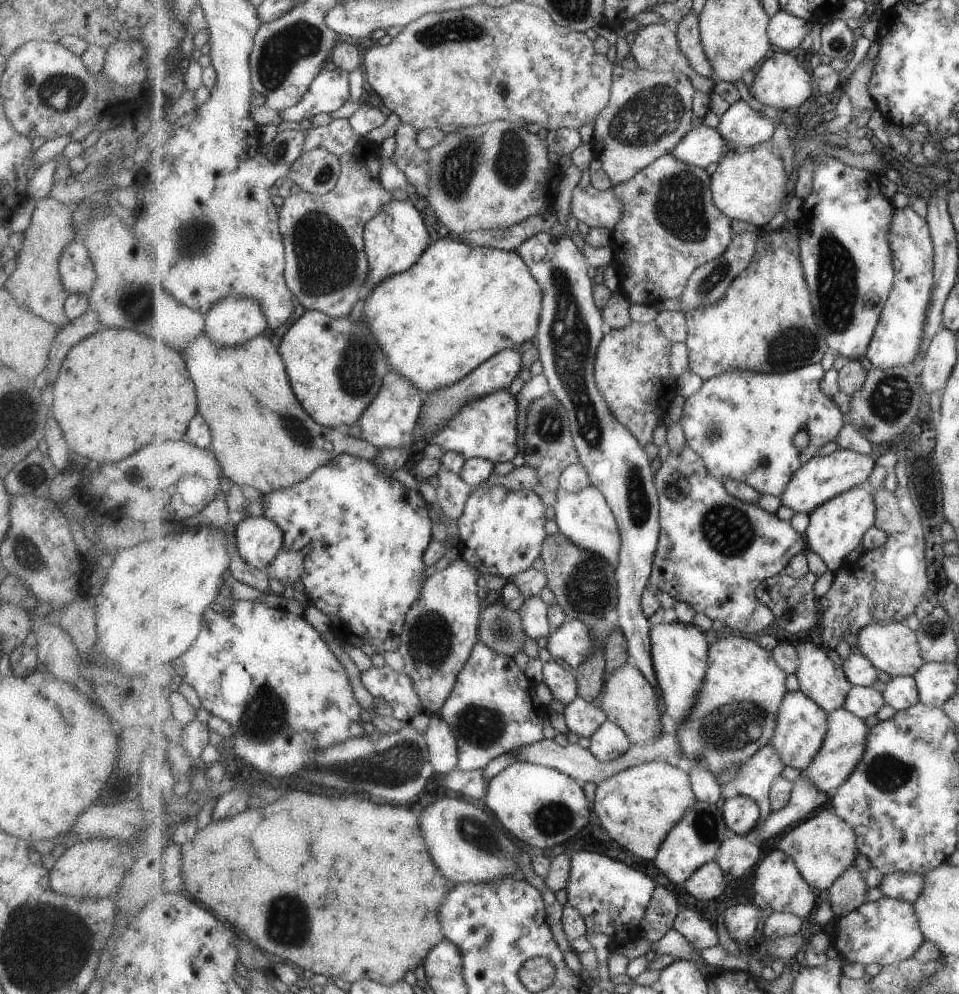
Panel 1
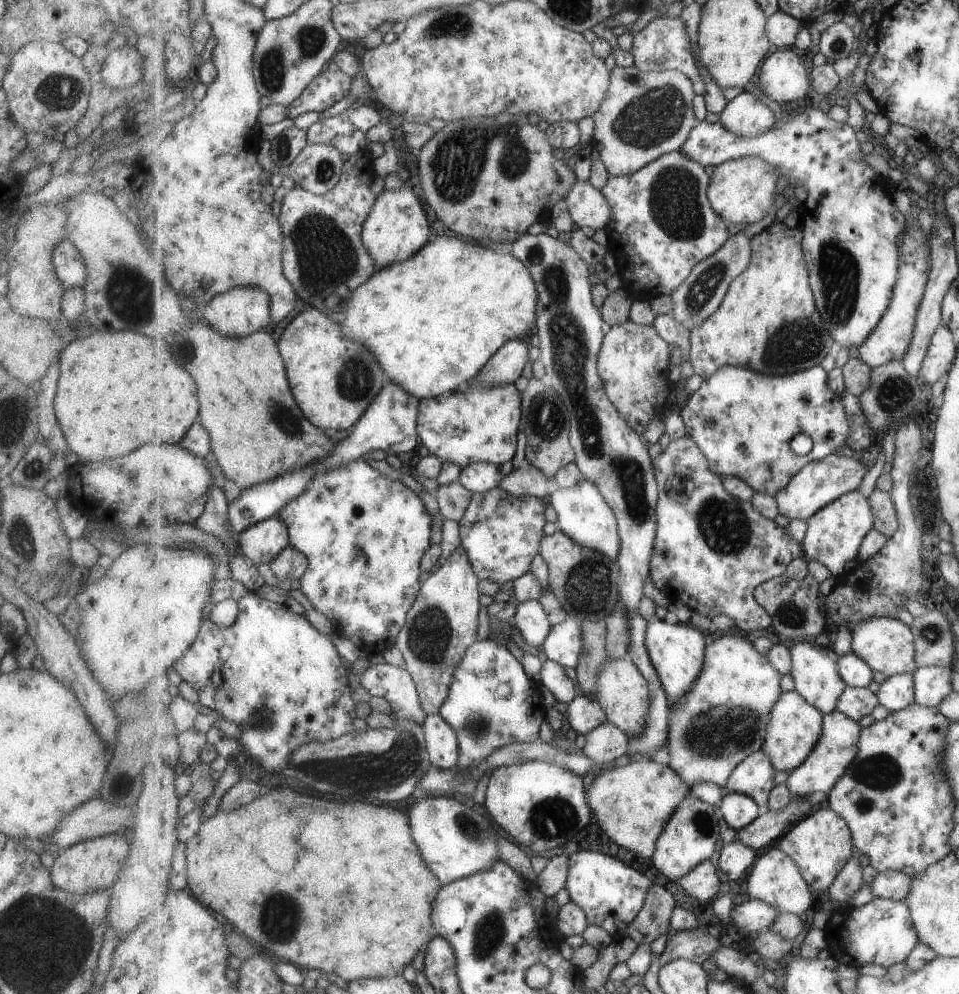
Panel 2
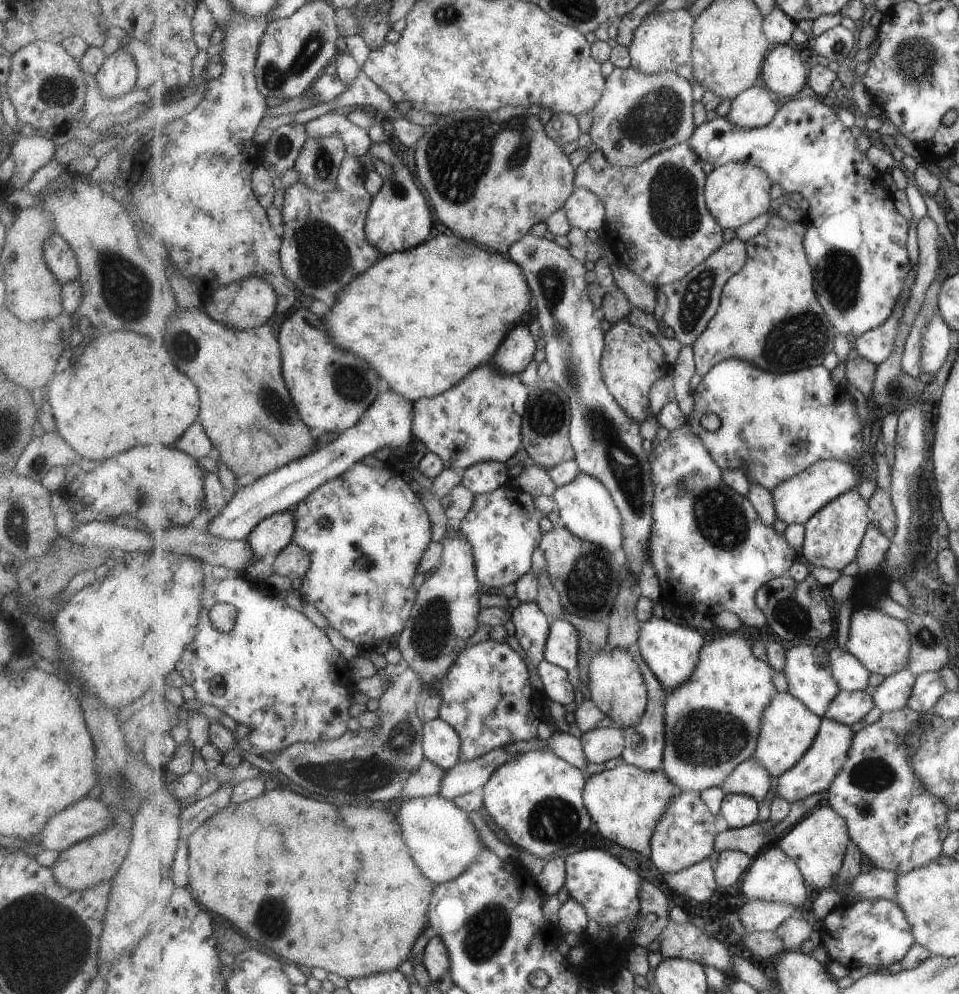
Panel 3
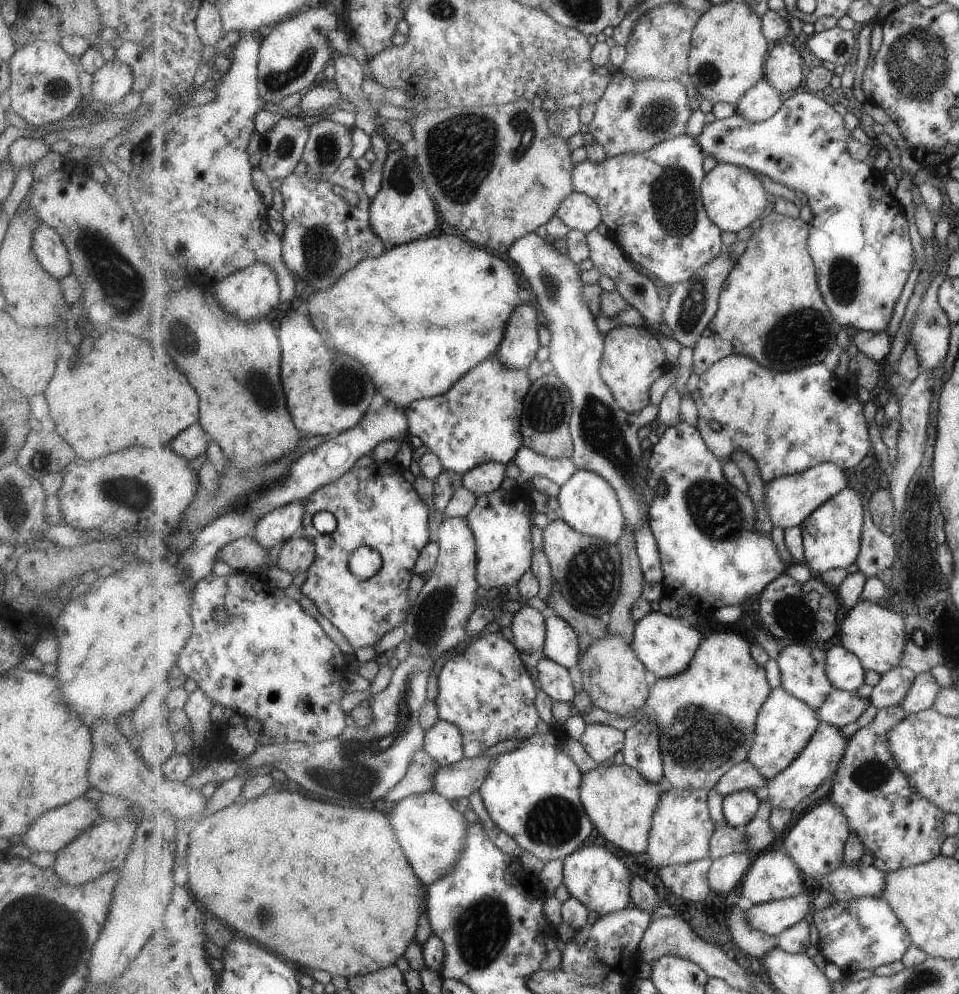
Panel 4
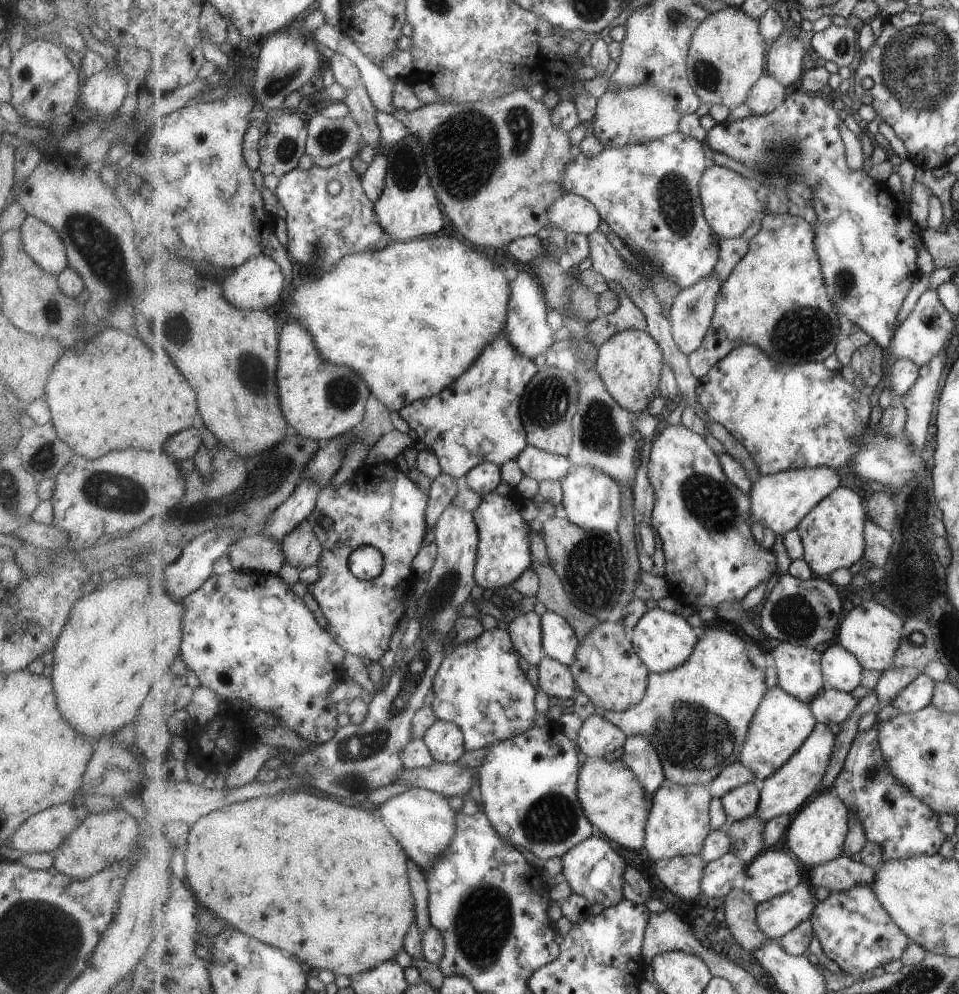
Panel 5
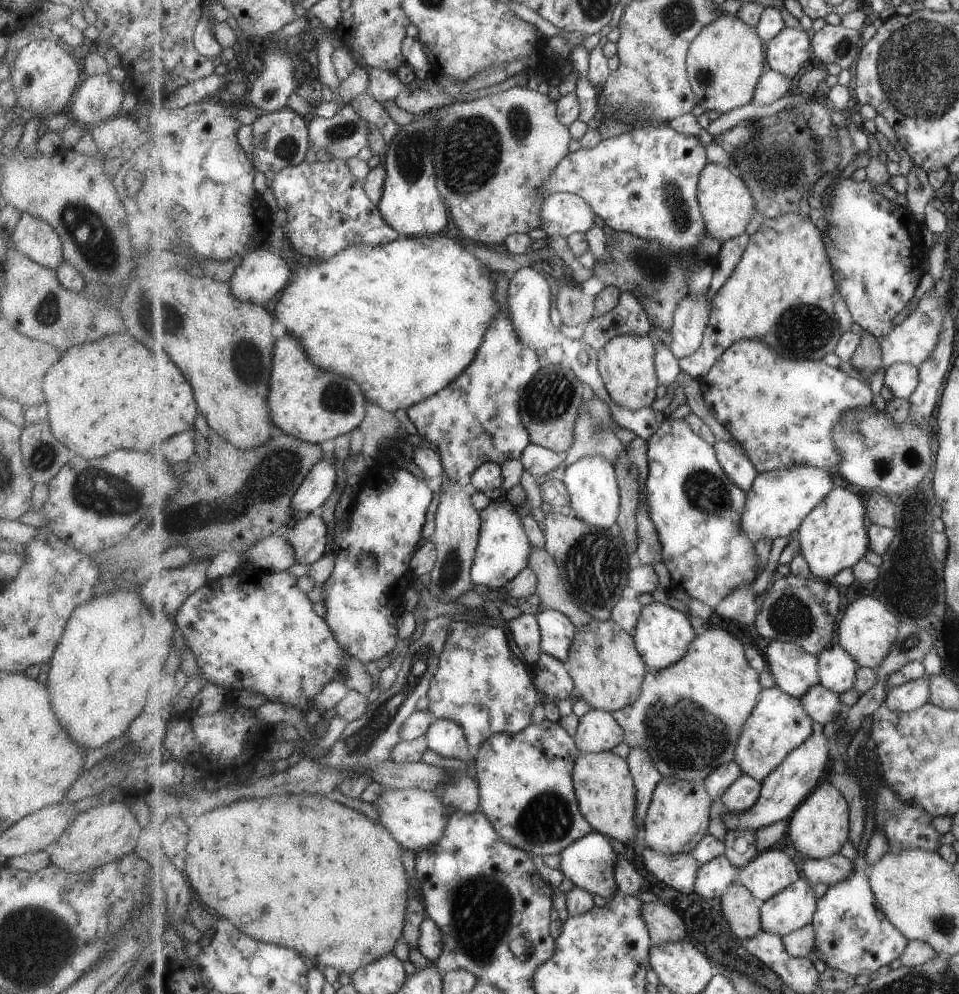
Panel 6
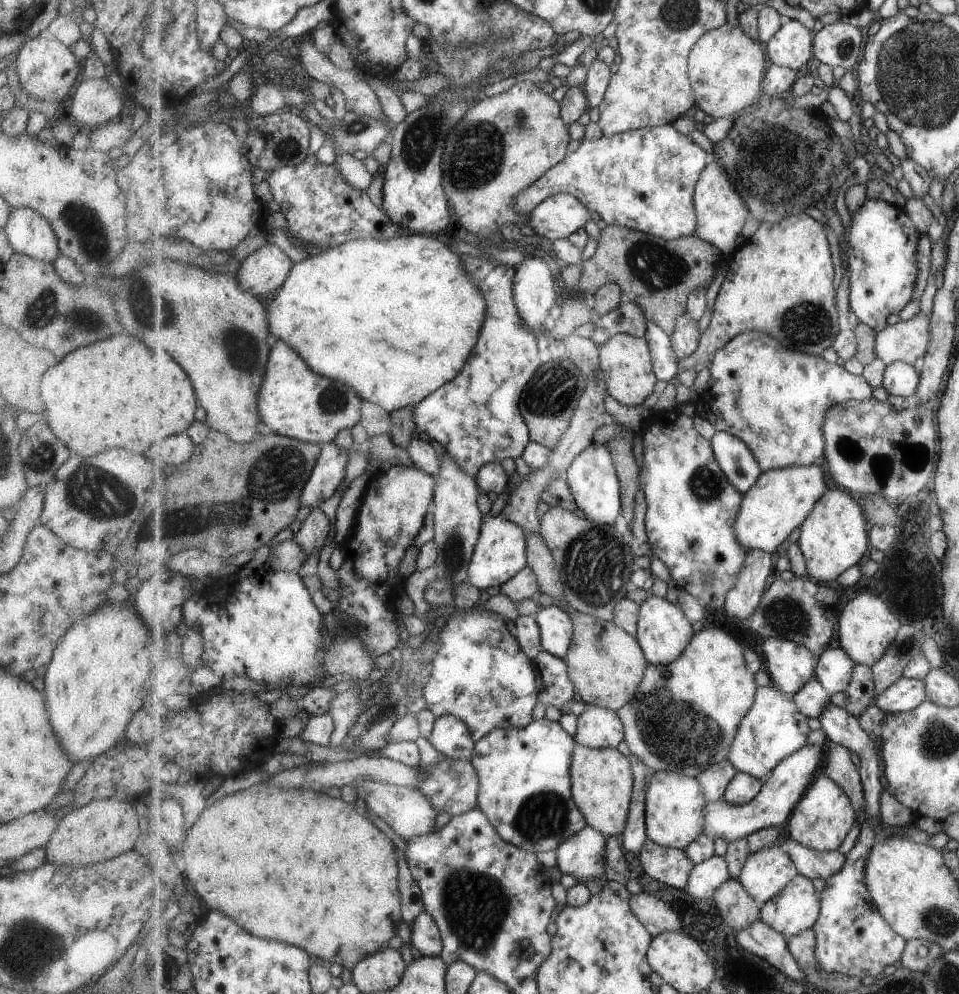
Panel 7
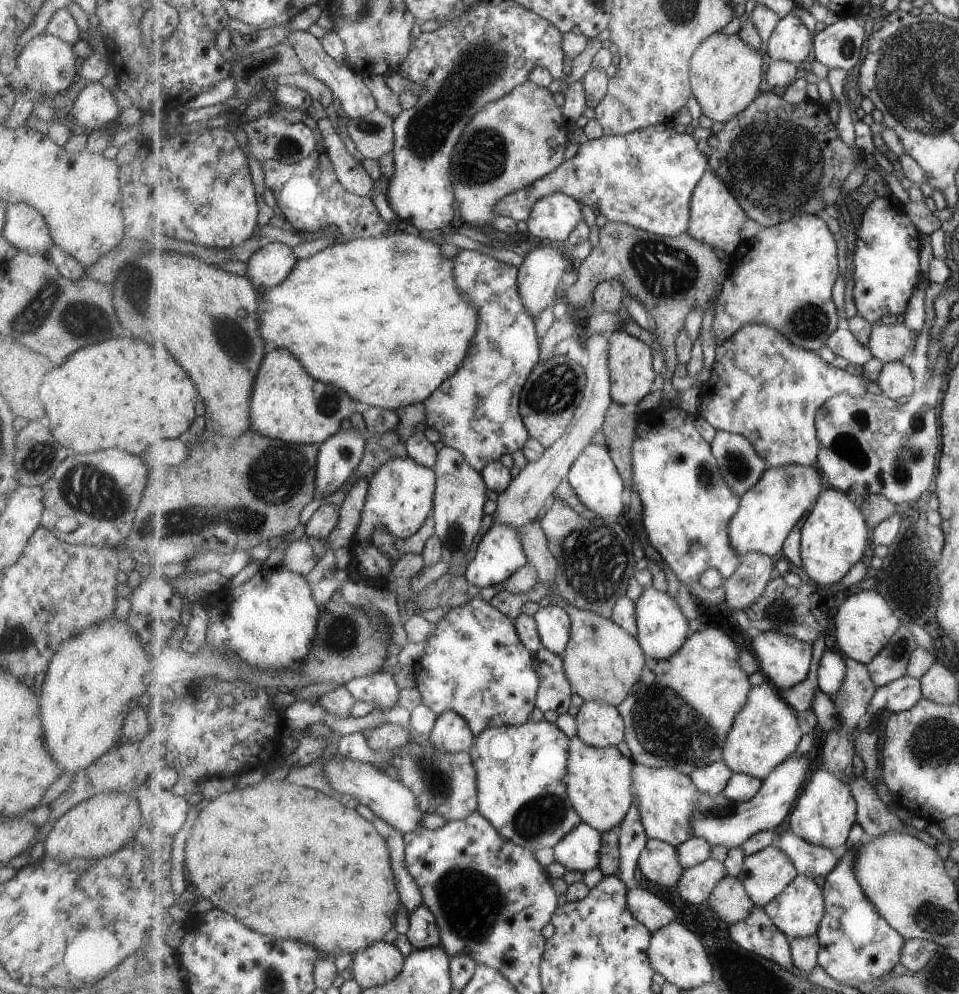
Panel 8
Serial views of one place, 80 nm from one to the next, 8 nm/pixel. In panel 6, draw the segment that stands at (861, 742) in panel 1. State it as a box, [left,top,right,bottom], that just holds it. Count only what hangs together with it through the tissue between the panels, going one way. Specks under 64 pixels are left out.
[724,722,831,832]

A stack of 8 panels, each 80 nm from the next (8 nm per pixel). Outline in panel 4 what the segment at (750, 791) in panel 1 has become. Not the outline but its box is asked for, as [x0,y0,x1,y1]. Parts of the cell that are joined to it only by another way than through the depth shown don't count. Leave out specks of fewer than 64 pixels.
[714,760,768,797]

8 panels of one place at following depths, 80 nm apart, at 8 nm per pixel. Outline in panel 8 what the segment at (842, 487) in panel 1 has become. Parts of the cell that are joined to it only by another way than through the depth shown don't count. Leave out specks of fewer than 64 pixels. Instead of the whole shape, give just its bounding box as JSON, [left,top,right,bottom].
[730,465,823,556]

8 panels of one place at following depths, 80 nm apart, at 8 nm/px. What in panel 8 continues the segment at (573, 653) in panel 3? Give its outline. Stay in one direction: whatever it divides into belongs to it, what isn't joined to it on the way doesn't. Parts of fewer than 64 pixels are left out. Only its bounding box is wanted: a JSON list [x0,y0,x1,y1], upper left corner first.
[534,605,571,656]

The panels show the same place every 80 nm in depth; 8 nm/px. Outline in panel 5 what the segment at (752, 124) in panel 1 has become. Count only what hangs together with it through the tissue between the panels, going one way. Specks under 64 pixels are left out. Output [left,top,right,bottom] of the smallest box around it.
[745,73,788,115]

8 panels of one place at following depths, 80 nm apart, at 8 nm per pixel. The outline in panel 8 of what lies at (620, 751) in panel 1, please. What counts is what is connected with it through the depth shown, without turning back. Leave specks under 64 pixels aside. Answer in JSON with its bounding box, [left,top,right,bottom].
[576,701,627,747]

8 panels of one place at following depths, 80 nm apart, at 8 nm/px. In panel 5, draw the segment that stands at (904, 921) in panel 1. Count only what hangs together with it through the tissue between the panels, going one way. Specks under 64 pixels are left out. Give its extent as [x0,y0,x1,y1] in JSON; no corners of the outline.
[812,884,913,978]

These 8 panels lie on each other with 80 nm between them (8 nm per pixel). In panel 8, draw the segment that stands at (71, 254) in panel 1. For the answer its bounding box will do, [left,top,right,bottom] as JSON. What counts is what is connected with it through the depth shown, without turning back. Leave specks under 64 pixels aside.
[2,203,52,254]

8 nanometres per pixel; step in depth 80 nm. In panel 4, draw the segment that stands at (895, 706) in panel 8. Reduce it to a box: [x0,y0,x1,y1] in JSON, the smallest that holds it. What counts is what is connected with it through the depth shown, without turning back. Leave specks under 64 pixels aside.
[900,671,941,713]

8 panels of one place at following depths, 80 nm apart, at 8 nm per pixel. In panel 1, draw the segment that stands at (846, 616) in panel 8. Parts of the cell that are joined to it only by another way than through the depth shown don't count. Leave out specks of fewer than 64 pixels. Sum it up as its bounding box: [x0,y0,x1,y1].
[857,622,927,677]

